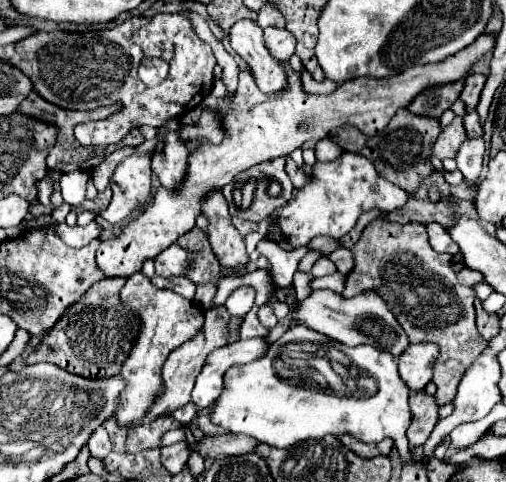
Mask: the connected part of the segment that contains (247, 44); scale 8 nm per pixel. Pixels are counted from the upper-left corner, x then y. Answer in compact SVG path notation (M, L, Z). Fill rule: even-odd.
M241 19L229 31L231 47L247 61L249 69L255 75L259 89L267 95L285 87L287 77L285 71L279 67L279 61L269 55L263 45L263 29L257 21Z

